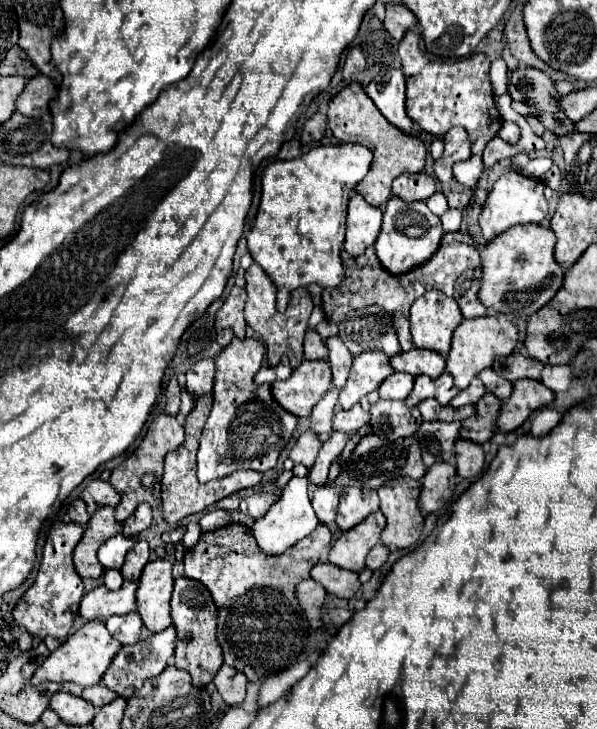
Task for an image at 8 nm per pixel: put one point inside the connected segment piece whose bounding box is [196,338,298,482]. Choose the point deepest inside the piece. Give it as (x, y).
(246, 430)

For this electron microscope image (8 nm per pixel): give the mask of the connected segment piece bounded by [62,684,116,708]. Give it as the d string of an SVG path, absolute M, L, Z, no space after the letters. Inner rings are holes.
M64 684L62 690L84 698L84 700L90 702L94 708L102 708L102 706L110 704L112 700L116 700L116 694L114 694L114 692L108 692L108 688L104 688L104 684L96 684L96 686L92 686L92 688L80 688L80 686L76 686L76 684Z

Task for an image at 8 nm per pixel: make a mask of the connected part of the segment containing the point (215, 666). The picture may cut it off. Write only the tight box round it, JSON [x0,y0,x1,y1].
[172,578,224,688]

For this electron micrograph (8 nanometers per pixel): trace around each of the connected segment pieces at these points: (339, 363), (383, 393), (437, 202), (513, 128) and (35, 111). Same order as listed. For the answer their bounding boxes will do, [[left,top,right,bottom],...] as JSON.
[[326,336,352,388],[378,372,414,400],[426,192,448,216],[498,122,520,144],[16,74,56,118]]

